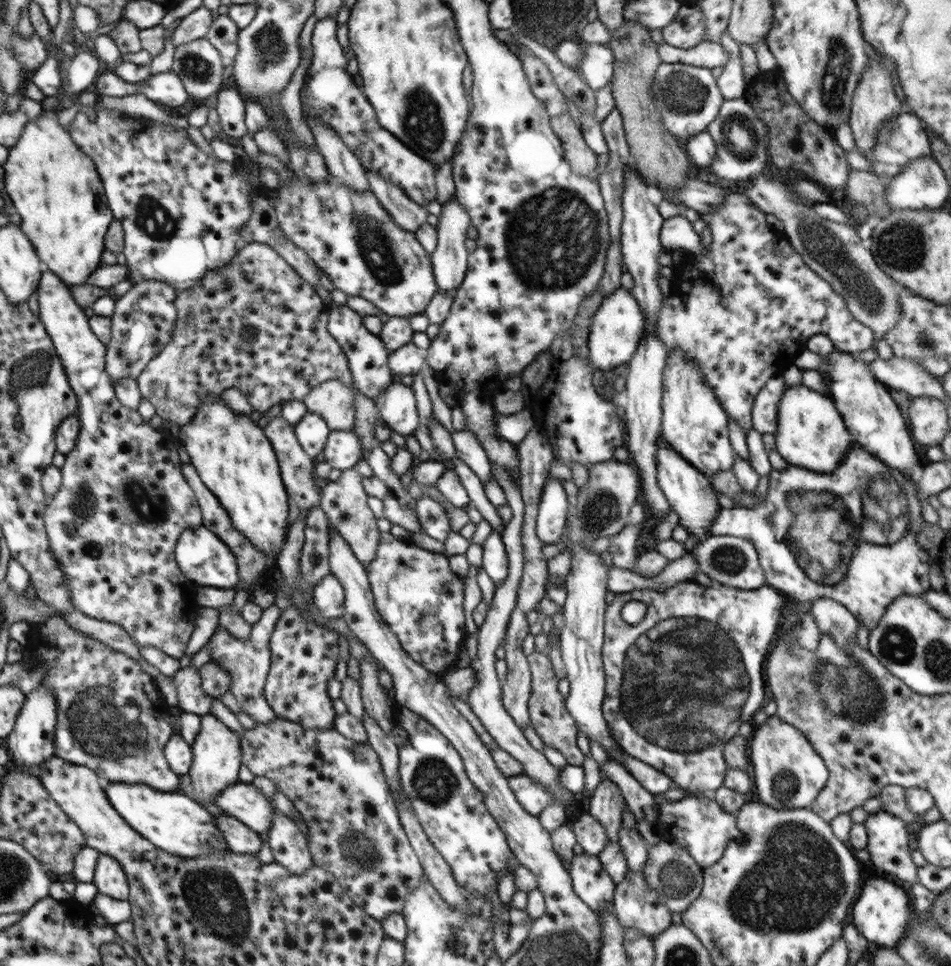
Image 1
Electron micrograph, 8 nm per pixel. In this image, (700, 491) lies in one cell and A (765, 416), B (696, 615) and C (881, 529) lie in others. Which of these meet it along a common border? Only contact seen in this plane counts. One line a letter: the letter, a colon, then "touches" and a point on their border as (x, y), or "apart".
A: apart
B: apart
C: touches (713, 520)

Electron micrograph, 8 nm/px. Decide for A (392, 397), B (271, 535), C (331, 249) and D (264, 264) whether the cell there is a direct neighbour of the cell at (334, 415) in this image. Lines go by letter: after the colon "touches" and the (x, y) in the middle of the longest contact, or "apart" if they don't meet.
A: apart
B: apart
C: apart
D: touches (345, 385)

